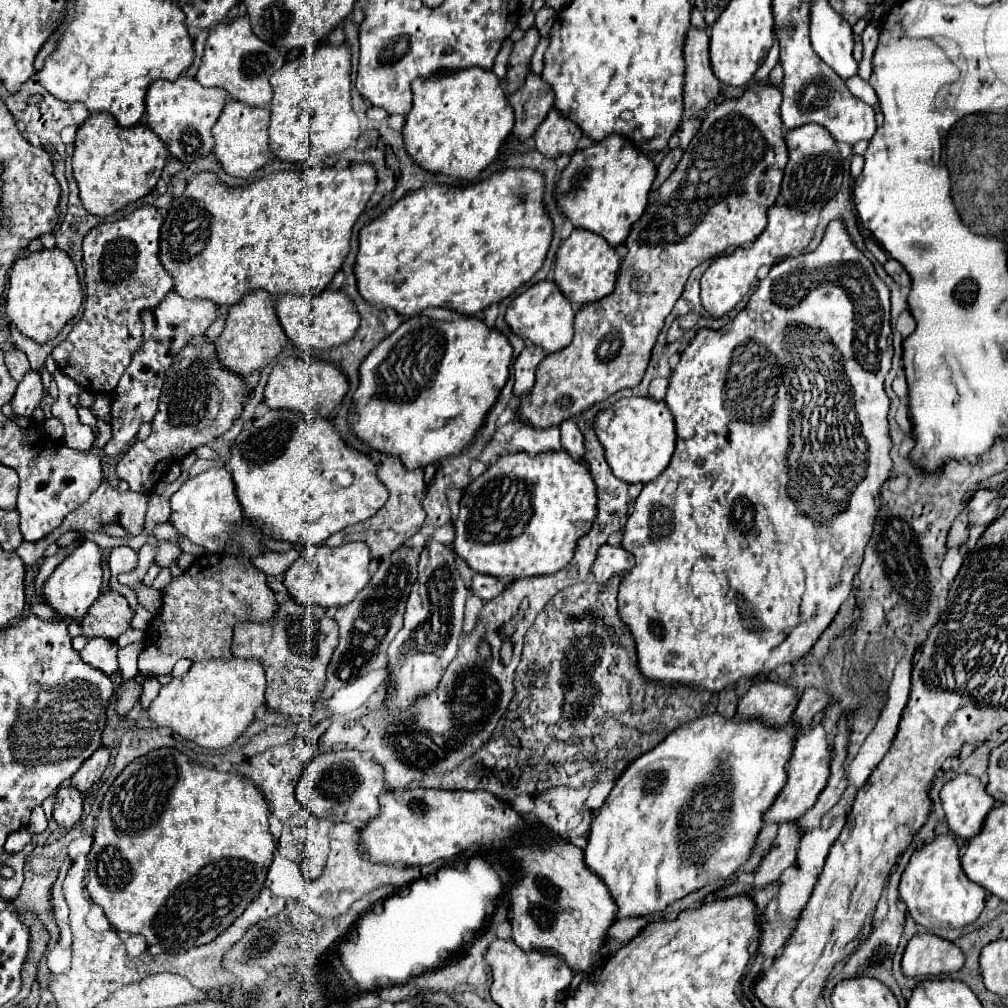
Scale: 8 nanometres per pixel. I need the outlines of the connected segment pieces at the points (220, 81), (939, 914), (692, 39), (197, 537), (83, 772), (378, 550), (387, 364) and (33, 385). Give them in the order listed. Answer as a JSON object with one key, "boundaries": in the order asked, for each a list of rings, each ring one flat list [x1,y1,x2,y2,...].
{"boundaries":[[[245,16,233,22,219,22,207,36,205,54,201,66,197,70,197,80,201,86,217,86,225,88,231,98,239,102,247,102,249,106,267,106,271,102,271,84,269,76,285,64,281,52,273,46,261,42,251,30,251,24]],[[935,836,933,842,925,844,923,848,915,850,907,868,903,870,901,874,901,882,899,882,899,894,901,894,901,900,907,904,907,910,911,916,919,914,919,916,929,916,937,922,943,922,951,928,961,928,961,926,967,926,971,922,975,922,985,906,985,890,971,882,965,872,961,870,961,862,959,862,959,848,953,840,953,836]],[[691,28,685,38,685,114,695,116,707,110,721,92,721,82,709,62,709,34]],[[209,468,195,478,189,478,171,498,171,524,179,534,189,538,193,544,205,548,209,554,221,552,221,538,227,538,227,532,233,524,243,520,241,504,235,496,235,484,227,468]],[[101,746,97,750,97,754,93,754,93,758,89,758,89,762,83,762,81,764,81,770,77,770,77,774,73,774,71,778,71,784,81,790,81,792,87,792,103,774,107,762,109,762,109,756,111,756,111,750]],[[389,458,389,460,379,464,377,474,379,474,379,480,389,490,389,500,373,518,359,522,357,526,347,526,345,530,339,530,337,534,333,534,327,540,329,546,341,546,341,544,347,544,347,542,365,542,369,546,373,558,387,558,407,538,411,538,421,528,421,524,425,520,425,510,421,506,421,502,425,498,423,470,405,470,405,466,401,466,399,458]],[[429,308,429,310,423,310,417,318,407,318,407,320,405,320,393,334,389,334,389,336,365,358,365,362,361,364,361,368,359,368,361,382,359,382,359,388,357,388,355,394,353,394,355,412,359,414,359,420,353,424,353,432,355,432,363,442,367,442,371,448,389,452,389,454,393,454,393,456,399,456,407,468,419,468,419,466,427,466,427,464,431,464,431,462,437,464,439,460,443,460,443,458,447,458,447,456,459,454,467,444,473,442,477,428,483,424,485,414,487,414,489,408,495,404,497,394,499,394,501,388,505,386,505,382,507,382,507,378,509,378,509,362,511,362,511,356,513,356,513,346,511,346,511,342,507,340,507,336,505,336,503,332,499,332,497,328,489,328,481,318,477,318,477,316,463,316,463,314,457,314,457,312,447,310,447,308]],[[29,370,17,386,17,392,13,398,13,414,31,416,31,412,43,402,43,396,45,396,45,386,43,386,41,374,37,370]]]}

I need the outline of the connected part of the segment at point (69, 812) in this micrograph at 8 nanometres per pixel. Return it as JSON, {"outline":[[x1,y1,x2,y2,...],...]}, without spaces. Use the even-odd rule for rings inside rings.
{"outline":[[69,784,57,790,53,818,61,828,71,828,83,814,83,794,77,794]]}

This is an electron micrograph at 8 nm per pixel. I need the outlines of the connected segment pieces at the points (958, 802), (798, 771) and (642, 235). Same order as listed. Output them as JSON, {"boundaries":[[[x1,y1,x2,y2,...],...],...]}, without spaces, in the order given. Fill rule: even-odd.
{"boundaries":[[[957,774,943,784,941,804,951,832,963,840,973,838,993,808,995,800,985,792,985,784,971,774]],[[821,726,803,730,795,742,791,760,787,764,787,774,789,774,787,782,785,782,783,790,777,794,771,808,763,814,763,822,781,826,781,824,799,820,815,804,819,792,825,788,827,778,829,778,829,760,831,760,831,750,827,746,825,730]],[[753,82,741,98,727,98,707,112,697,136,689,142,689,148,685,150,675,172,661,184,659,190,649,194,651,206,647,206,641,222,633,224,625,240,629,252,623,258,615,290,609,296,589,302,577,310,575,336,571,344,559,352,547,354,539,366,533,392,519,396,519,406,515,410,519,422,543,430,559,426,611,394,623,388,633,388,641,382,651,358,651,348,655,346,665,318,681,296,691,270,701,262,719,256,727,248,753,242,765,228,767,208,775,204,779,196,783,170,789,158,779,106,779,86,773,86,771,82],[735,114,739,114,749,128,735,128]]]}

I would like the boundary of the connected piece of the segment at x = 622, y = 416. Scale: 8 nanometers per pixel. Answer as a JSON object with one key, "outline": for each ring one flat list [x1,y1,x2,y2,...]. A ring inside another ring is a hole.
{"outline":[[631,396,617,400,595,422,595,432,605,446,605,458,613,474,629,484,655,480,669,464,675,450,675,418,663,400]]}

